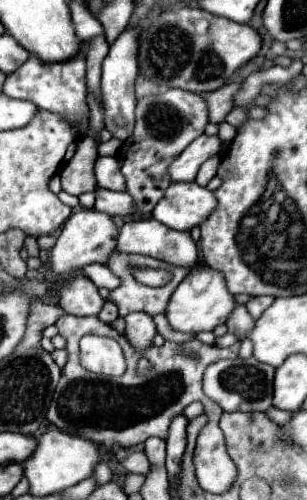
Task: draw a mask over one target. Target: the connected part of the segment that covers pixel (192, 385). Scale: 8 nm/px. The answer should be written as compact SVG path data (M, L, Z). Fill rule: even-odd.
M61 316L55 326L59 328L59 334L67 338L67 352L69 360L61 372L59 386L53 396L53 404L49 406L47 420L53 422L57 428L69 434L83 436L95 444L103 444L107 450L117 442L123 448L131 448L135 444L143 444L147 438L157 436L161 440L167 438L171 420L183 412L183 408L195 400L199 400L205 406L205 414L209 416L209 422L219 422L223 410L205 396L203 392L203 370L223 358L235 358L239 354L239 342L229 348L217 348L203 344L199 340L191 340L185 344L173 344L165 342L161 348L151 348L145 354L139 354L131 350L131 346L125 342L125 338L113 330L109 324L101 322L97 316ZM85 334L97 334L97 336L111 336L115 338L127 358L127 372L115 380L105 380L101 376L95 376L79 364L79 338ZM141 356L147 356L153 364L153 368L139 376L137 372L137 360Z

